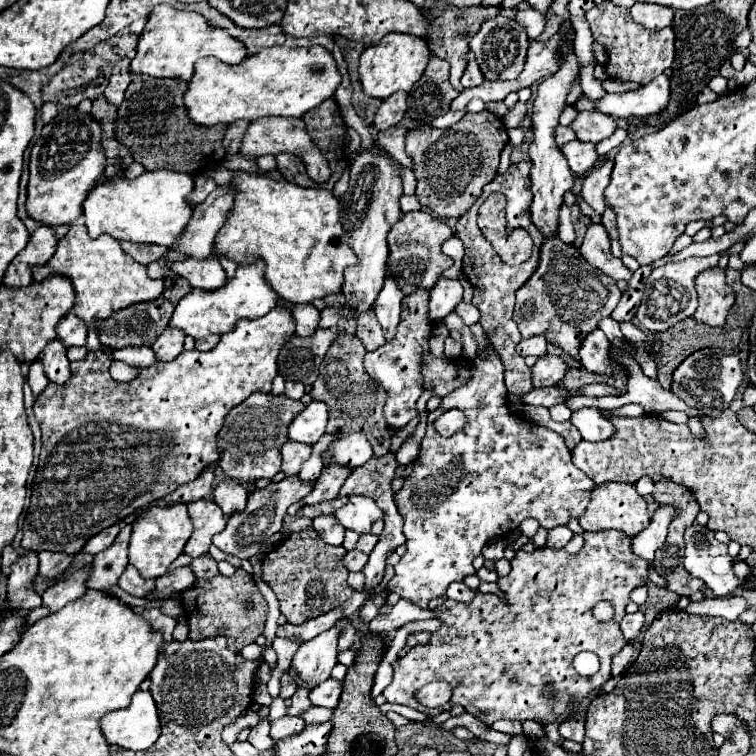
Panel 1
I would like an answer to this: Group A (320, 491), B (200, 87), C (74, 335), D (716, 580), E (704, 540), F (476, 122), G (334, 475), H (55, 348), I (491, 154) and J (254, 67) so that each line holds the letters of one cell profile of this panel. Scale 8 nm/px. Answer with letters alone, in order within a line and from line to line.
A G
B J
C
D E
F I
H

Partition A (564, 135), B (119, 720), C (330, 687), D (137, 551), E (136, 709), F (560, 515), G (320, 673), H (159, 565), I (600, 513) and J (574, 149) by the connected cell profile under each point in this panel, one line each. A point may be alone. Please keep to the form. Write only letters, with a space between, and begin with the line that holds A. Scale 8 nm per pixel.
A
B E
C
D H
F
G
I
J

